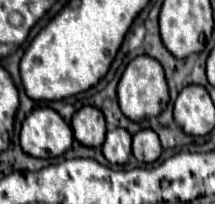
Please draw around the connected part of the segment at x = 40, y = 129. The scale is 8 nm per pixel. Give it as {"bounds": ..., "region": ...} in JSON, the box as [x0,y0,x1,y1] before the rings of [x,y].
{"bounds":[19,108,73,158],"region":[[[35,108],[21,124],[19,142],[25,154],[55,158],[73,144],[73,130],[53,108]]]}

